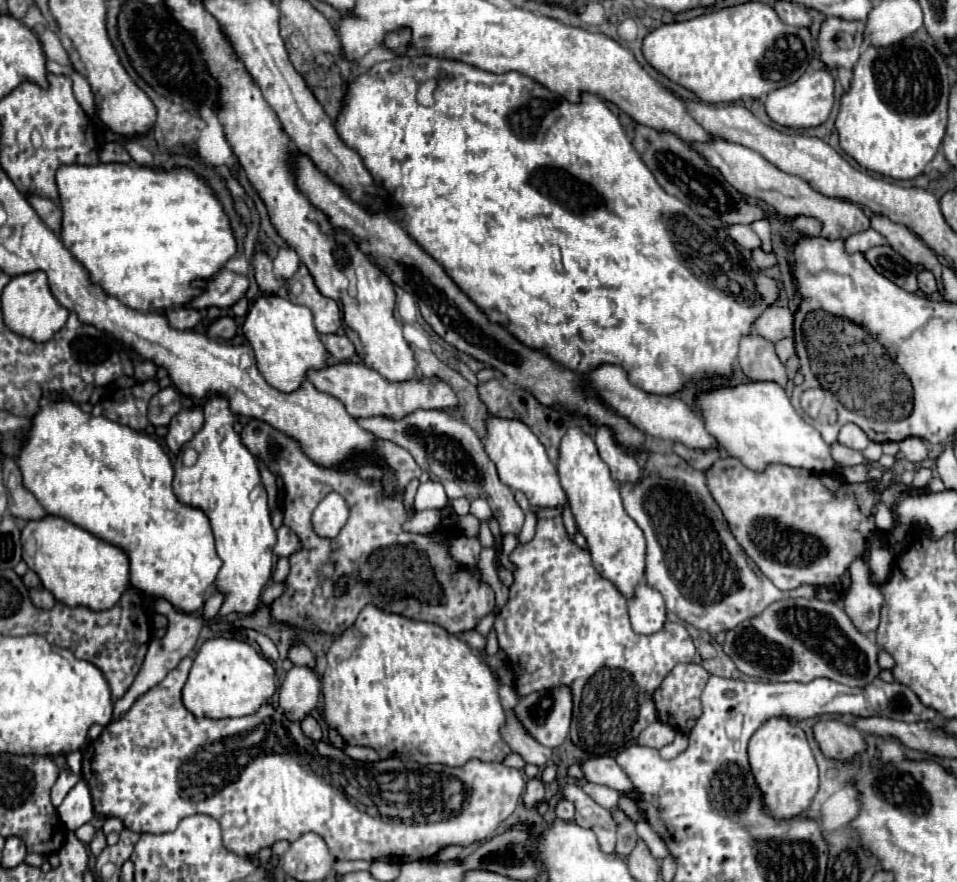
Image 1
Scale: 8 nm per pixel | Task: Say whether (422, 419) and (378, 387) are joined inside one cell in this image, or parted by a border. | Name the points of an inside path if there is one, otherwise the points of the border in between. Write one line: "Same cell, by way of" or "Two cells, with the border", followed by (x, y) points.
Two cells, with the border (358, 419), (389, 417), (398, 420), (418, 409), (446, 410), (450, 413), (457, 413)

